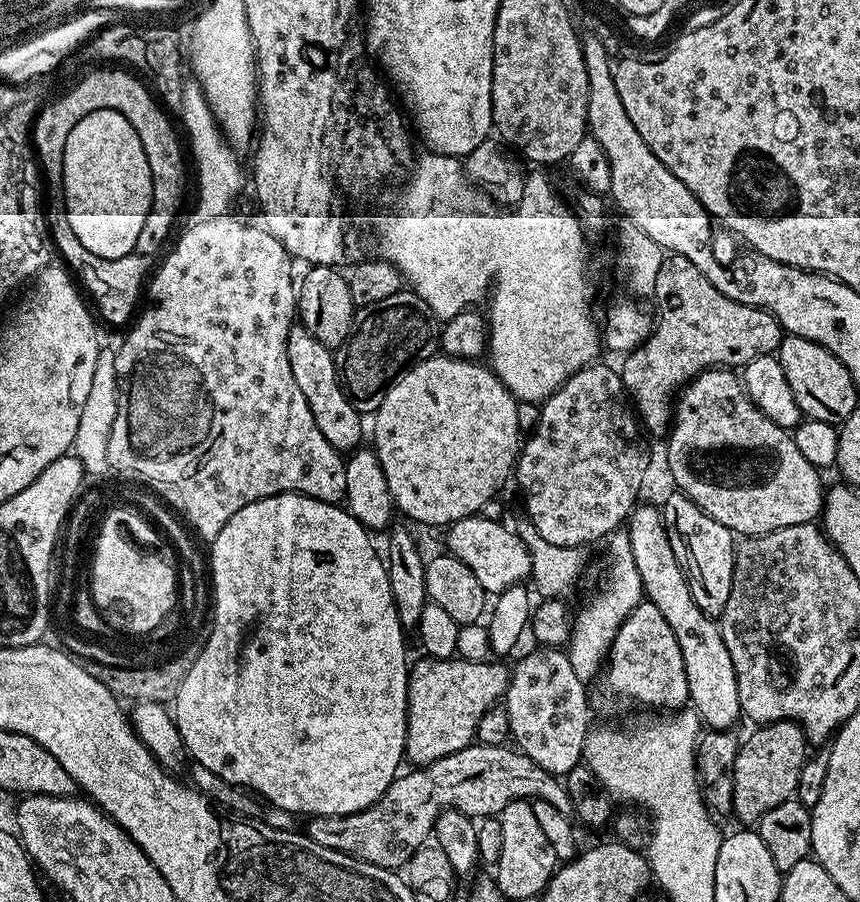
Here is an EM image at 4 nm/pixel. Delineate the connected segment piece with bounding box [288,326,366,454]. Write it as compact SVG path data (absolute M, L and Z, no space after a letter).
M293 326L288 335L288 357L290 370L294 370L294 382L298 382L298 390L302 390L306 402L310 402L310 414L314 414L314 422L318 422L318 430L322 430L322 438L330 442L341 454L351 453L361 447L366 436L366 428L360 425L361 413L350 406L336 373L336 358L333 349L322 346L314 334L305 328Z

